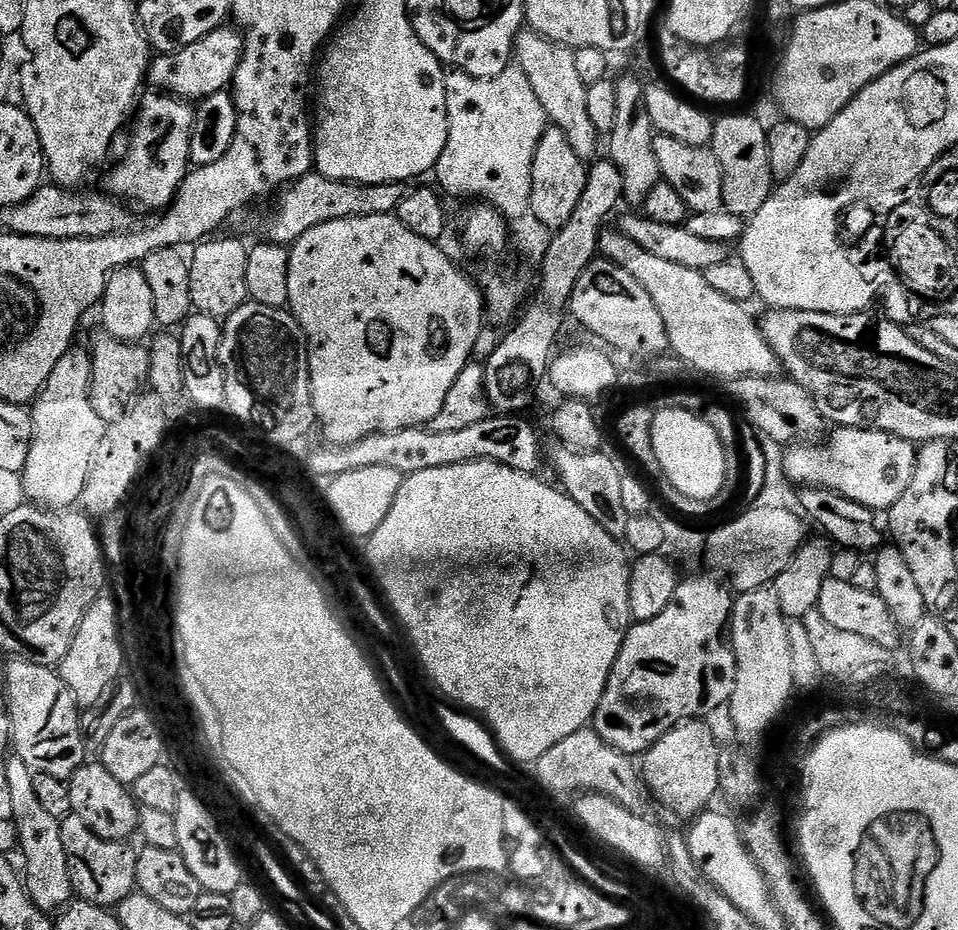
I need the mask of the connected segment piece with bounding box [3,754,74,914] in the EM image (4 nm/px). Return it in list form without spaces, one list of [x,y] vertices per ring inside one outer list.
[[[11,755],[3,765],[12,799],[12,822],[16,826],[20,852],[24,854],[26,890],[43,912],[54,914],[61,911],[73,897],[72,879],[69,872],[69,860],[66,858],[62,843],[60,820],[51,817],[35,795],[33,772],[26,766],[20,756]]]

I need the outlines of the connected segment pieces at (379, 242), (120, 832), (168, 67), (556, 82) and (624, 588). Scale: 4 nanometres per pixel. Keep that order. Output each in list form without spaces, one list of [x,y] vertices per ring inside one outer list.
[[[395,214],[386,216],[355,216],[322,222],[314,230],[306,230],[302,238],[291,245],[290,258],[290,298],[288,308],[302,326],[304,337],[308,339],[308,373],[310,386],[316,392],[316,422],[319,431],[324,431],[323,439],[329,444],[353,444],[370,434],[393,432],[407,428],[423,428],[431,425],[432,419],[442,410],[454,378],[473,359],[474,342],[486,327],[486,305],[479,287],[476,288],[456,269],[456,264],[440,249],[439,243],[418,238],[414,230],[406,230]]]
[[[86,762],[68,780],[72,815],[82,818],[98,838],[107,840],[131,841],[140,830],[140,805],[129,785],[114,778],[113,774],[101,762]]]
[[[221,26],[214,29],[206,38],[198,38],[198,42],[190,42],[190,46],[179,48],[177,52],[166,52],[157,55],[148,66],[147,83],[153,89],[169,96],[177,97],[189,102],[201,102],[211,95],[225,91],[231,85],[234,74],[238,70],[238,62],[242,62],[244,53],[244,36],[235,26]]]
[[[522,30],[516,35],[514,49],[515,67],[526,74],[534,94],[538,94],[538,102],[542,102],[542,110],[546,110],[549,121],[574,146],[574,154],[585,162],[591,161],[597,155],[596,147],[601,147],[602,137],[594,130],[594,122],[590,119],[586,103],[588,85],[578,78],[578,70],[574,63],[574,51],[566,44],[555,44],[550,38],[531,30]]]
[[[471,460],[458,466],[442,466],[442,470],[418,470],[418,474],[404,477],[398,498],[394,498],[394,506],[390,506],[390,514],[386,514],[382,526],[378,526],[378,530],[366,540],[366,559],[376,560],[376,568],[380,568],[384,584],[388,584],[388,596],[396,600],[396,608],[400,608],[404,624],[412,628],[412,636],[416,636],[416,644],[420,644],[424,664],[428,664],[432,676],[436,676],[436,680],[440,680],[440,684],[444,684],[456,700],[464,700],[464,704],[480,708],[480,712],[484,712],[484,716],[500,728],[504,744],[512,740],[512,720],[516,720],[516,724],[528,724],[528,720],[540,720],[540,724],[544,724],[544,720],[548,720],[548,744],[552,744],[552,740],[562,742],[564,732],[574,734],[574,730],[589,727],[598,704],[602,702],[602,694],[606,690],[610,670],[614,670],[614,662],[622,650],[622,642],[634,623],[630,614],[630,560],[624,557],[621,541],[614,539],[597,520],[590,518],[590,514],[586,514],[578,502],[571,500],[567,492],[556,486],[551,488],[540,478],[493,460]]]

